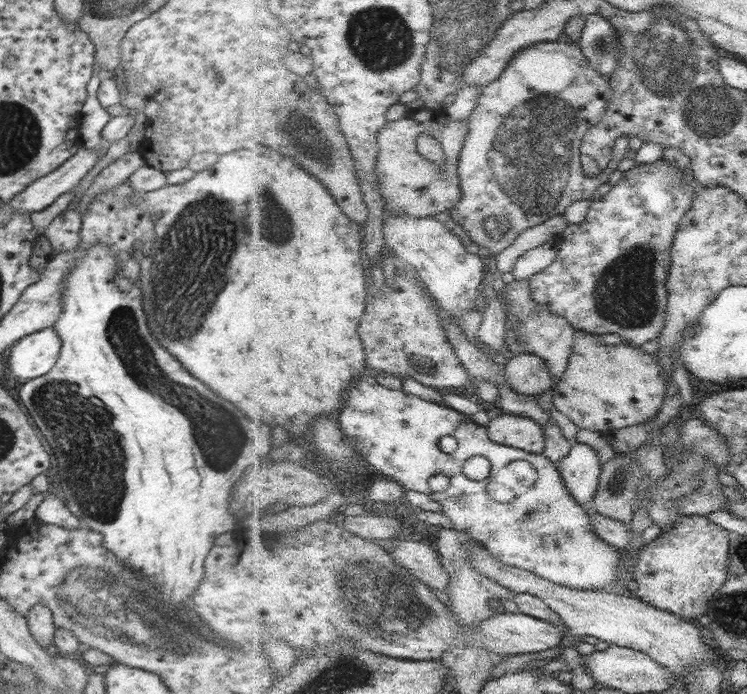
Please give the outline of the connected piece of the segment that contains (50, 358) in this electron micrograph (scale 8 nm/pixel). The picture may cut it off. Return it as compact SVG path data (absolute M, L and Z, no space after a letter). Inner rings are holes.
M53 327L24 336L11 346L6 359L7 377L18 378L20 382L41 377L54 366L61 346Z

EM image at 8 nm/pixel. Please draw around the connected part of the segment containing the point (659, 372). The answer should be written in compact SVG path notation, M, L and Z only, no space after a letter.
M581 329L566 374L554 391L554 404L581 428L612 434L621 428L654 420L668 395L668 376L659 353L648 354L640 347L621 343L604 344L596 333Z

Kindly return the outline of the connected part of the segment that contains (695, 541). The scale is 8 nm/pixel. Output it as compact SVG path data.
M682 514L678 524L666 528L655 541L639 550L639 560L635 565L639 596L654 606L696 622L709 610L710 598L728 579L731 537L708 516Z

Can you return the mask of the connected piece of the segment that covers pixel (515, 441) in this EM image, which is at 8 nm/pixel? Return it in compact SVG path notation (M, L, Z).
M513 412L492 419L489 435L500 444L514 445L528 452L542 454L547 447L547 431L542 423Z

